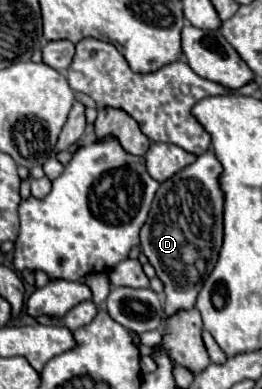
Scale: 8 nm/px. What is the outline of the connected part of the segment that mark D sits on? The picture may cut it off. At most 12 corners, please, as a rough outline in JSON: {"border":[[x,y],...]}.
{"border":[[220,163],[160,183],[140,249],[166,319],[196,305],[220,253]]}

